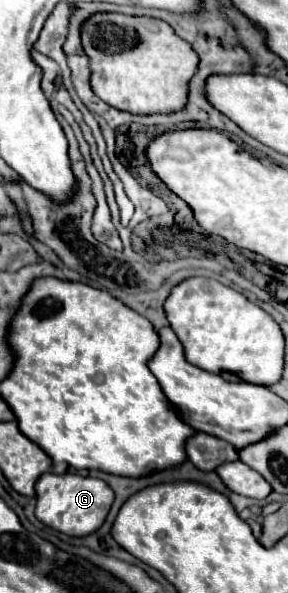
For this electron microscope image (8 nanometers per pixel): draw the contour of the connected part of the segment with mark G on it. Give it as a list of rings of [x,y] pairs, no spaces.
[[[46,473],[36,483],[36,499],[38,499],[36,517],[44,525],[70,537],[86,537],[104,523],[110,505],[114,501],[114,493],[102,479],[82,477],[74,473],[66,473],[66,475]]]

